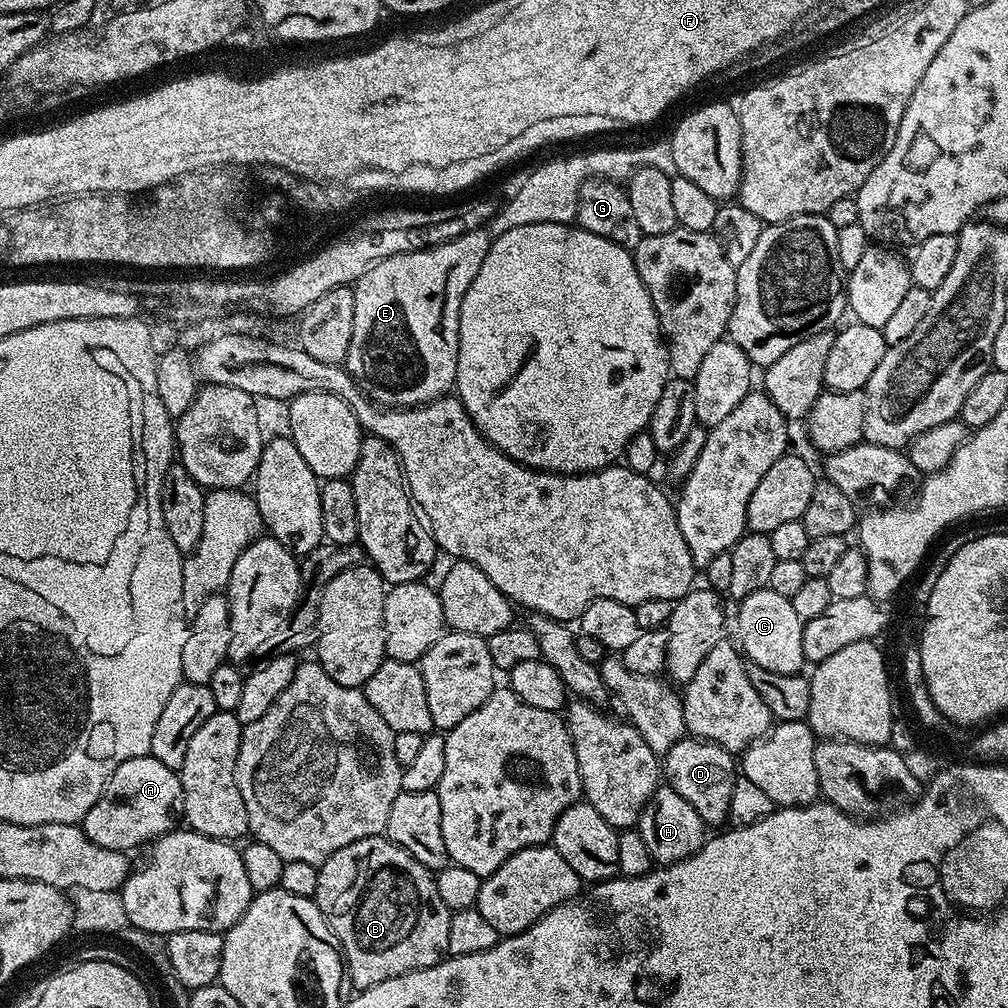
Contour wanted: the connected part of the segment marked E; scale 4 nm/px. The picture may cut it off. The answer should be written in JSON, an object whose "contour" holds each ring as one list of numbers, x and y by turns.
{"contour":[[475,228,453,240,417,252,394,254,368,268,354,285,354,334,346,367,369,400,381,408,418,408,449,395,456,382,460,311,470,282,482,270,493,237,484,228]]}

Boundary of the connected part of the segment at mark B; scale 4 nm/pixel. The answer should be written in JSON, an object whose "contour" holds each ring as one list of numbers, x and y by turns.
{"contour":[[387,835,350,842,350,846,342,846,342,850,330,854,330,858,326,858,319,869,314,899,328,919,336,942,340,945,346,961,346,976,350,984,353,984,353,989,363,990,378,986,378,982,429,968,445,959,453,911,446,906,446,902,442,902,442,894,438,894,434,873,422,866,418,858,410,858,410,854,406,854,406,850,388,839]]}

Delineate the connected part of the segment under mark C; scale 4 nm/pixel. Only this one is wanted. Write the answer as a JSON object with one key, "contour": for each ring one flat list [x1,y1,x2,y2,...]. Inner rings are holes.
{"contour":[[766,587,762,590,754,590,754,594,750,594,746,599,739,601,737,608,740,608,736,612,736,632,740,635,738,644,743,655,751,663,762,666,762,670,774,670,774,674,797,674,803,669,800,667,805,667,806,661,802,654,802,630,805,620,798,618,789,597,774,594,774,590]]}

